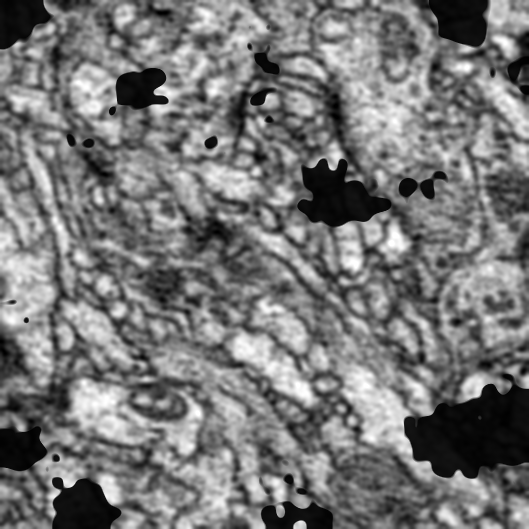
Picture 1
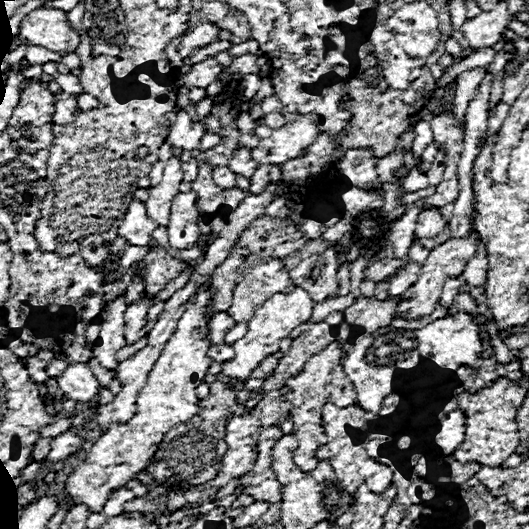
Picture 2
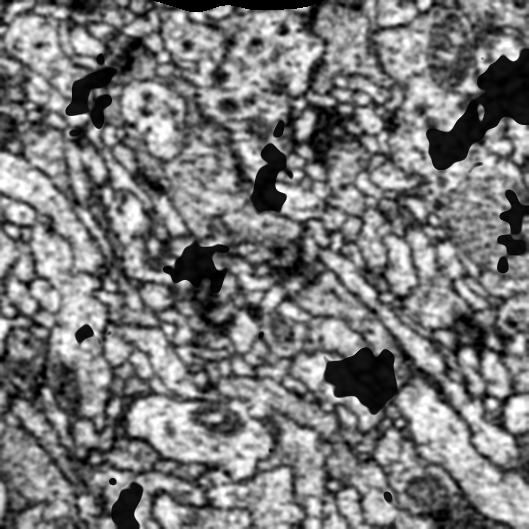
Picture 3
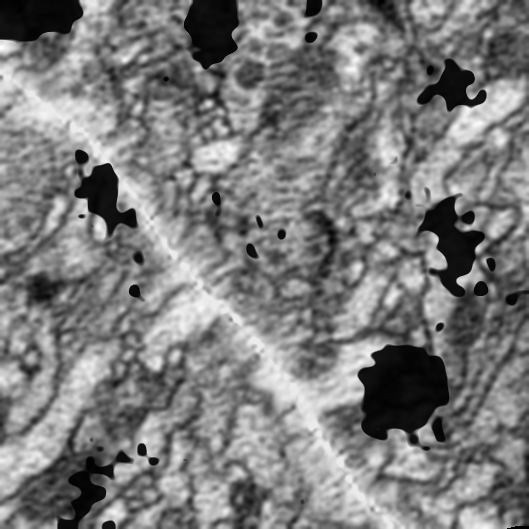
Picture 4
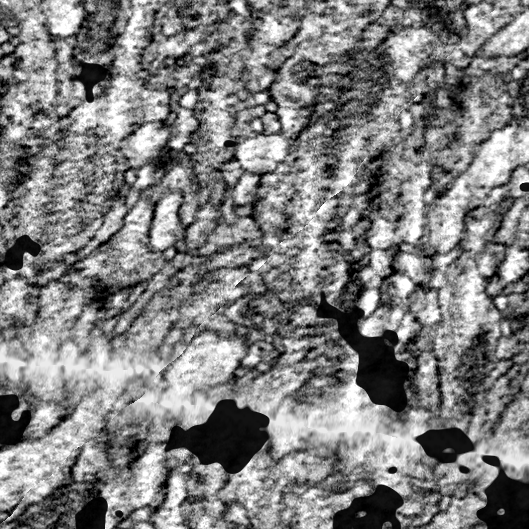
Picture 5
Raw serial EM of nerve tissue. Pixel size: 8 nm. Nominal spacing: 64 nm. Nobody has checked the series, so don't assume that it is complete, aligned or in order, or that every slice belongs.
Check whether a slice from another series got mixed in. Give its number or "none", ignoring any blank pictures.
none

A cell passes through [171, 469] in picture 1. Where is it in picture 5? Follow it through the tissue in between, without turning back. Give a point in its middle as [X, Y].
[258, 485]

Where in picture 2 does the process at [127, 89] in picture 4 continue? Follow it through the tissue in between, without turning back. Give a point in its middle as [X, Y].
[202, 74]

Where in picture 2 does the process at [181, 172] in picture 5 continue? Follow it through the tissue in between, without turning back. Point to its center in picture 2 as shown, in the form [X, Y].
[210, 196]

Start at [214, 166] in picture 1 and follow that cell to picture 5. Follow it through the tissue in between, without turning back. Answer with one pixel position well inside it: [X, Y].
[258, 156]

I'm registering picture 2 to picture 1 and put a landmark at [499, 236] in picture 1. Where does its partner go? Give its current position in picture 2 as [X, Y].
[31, 228]

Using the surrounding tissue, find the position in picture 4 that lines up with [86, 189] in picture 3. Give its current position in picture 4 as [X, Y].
[427, 119]

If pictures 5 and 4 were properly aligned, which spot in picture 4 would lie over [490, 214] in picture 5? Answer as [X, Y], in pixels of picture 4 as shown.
[470, 175]

